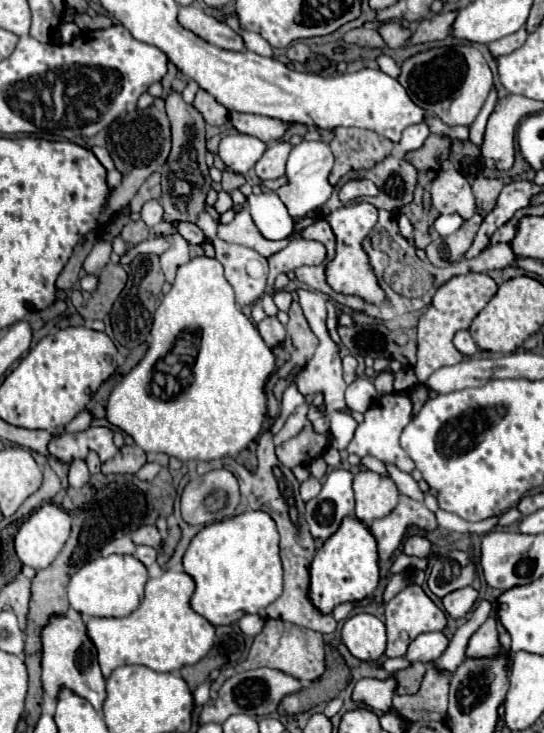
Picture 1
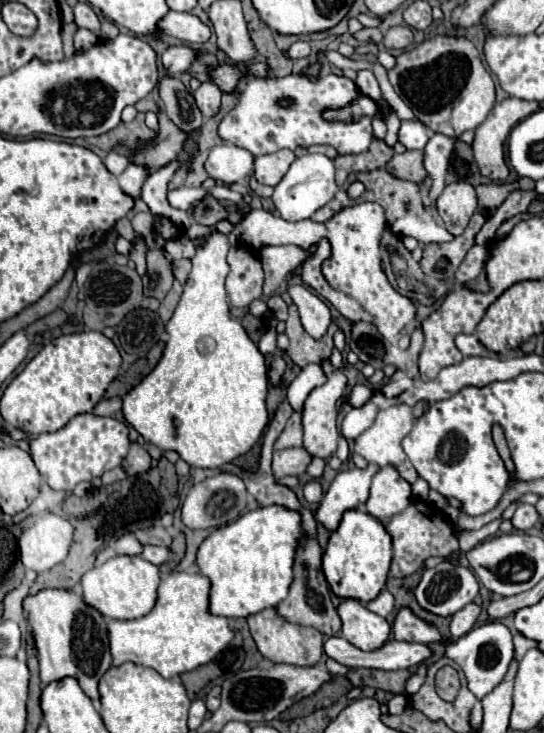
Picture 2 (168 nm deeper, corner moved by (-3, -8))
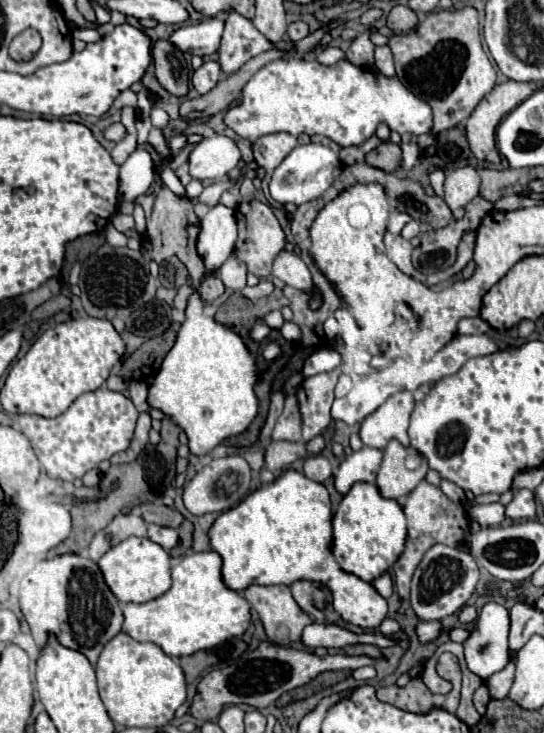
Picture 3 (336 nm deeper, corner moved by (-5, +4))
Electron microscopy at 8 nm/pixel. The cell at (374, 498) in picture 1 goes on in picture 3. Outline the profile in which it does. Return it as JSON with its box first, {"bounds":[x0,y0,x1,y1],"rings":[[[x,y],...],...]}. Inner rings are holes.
{"bounds":[376,440,426,500],"rings":[[[390,440],[378,470],[376,488],[382,498],[400,500],[408,496],[426,476],[426,459],[413,448],[404,448],[398,440]]]}

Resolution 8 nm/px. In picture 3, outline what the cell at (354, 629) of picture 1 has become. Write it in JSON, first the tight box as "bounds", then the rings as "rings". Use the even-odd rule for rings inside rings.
{"bounds":[210,470,386,630],"rings":[[[296,470],[284,472],[272,484],[248,494],[236,508],[222,512],[212,524],[210,548],[222,556],[226,588],[244,592],[248,586],[292,584],[296,580],[322,582],[334,596],[334,608],[344,622],[376,630],[386,618],[386,600],[370,582],[338,568],[332,552],[332,506],[328,490]]]}

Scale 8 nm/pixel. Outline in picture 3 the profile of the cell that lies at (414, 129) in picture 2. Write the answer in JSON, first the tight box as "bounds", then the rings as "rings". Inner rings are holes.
{"bounds":[224,56,432,146],"rings":[[[288,56],[288,60],[280,58],[260,68],[242,88],[240,102],[228,108],[228,112],[224,114],[224,124],[248,142],[256,142],[266,134],[288,132],[292,136],[322,134],[332,138],[338,146],[356,146],[376,132],[378,122],[386,122],[390,130],[398,134],[408,132],[420,136],[432,128],[432,110],[428,108],[428,104],[424,104],[424,100],[416,100],[416,96],[412,96],[412,92],[408,92],[396,78],[372,74],[370,70],[358,68],[348,60],[340,60],[336,66],[322,66],[316,60],[306,62],[296,56]]]}

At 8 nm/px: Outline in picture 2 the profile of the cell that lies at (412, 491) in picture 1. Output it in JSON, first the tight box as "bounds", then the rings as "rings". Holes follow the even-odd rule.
{"bounds":[316,464,380,530],"rings":[[[368,464],[368,468],[364,470],[352,468],[338,472],[338,476],[332,480],[328,492],[322,498],[320,508],[316,510],[316,520],[322,522],[328,530],[336,530],[346,510],[364,508],[370,494],[372,476],[378,470],[380,466]]]}

